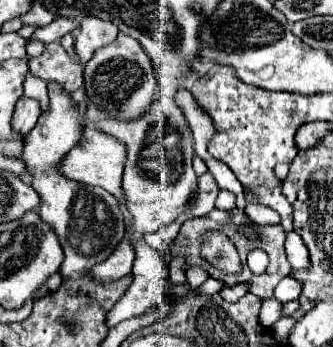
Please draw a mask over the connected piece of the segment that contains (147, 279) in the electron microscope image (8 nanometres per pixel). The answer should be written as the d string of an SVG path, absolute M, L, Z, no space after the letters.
M127 233L125 237L131 239L131 241L135 241L135 251L137 251L137 259L135 259L135 265L133 265L133 277L135 277L135 281L131 283L131 289L127 289L127 293L125 293L125 295L113 305L113 309L107 313L107 325L109 325L109 327L115 327L117 323L121 323L121 321L125 321L125 319L129 319L129 317L139 317L139 315L143 315L145 311L159 307L159 303L165 302L172 290L170 285L165 286L169 272L164 266L159 253L151 247L147 247L145 241L133 237L131 233Z

